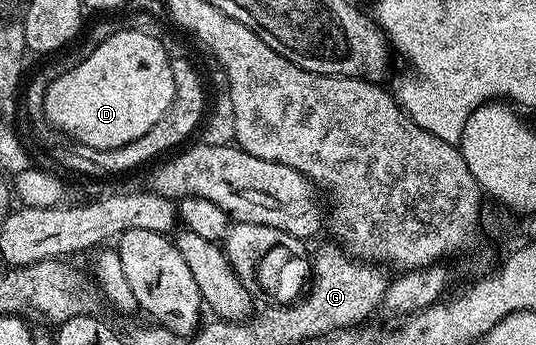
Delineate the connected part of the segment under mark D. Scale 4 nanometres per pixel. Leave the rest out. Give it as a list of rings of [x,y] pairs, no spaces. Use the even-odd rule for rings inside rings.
[[[121,27],[73,71],[67,71],[65,75],[48,83],[44,93],[42,116],[47,116],[48,123],[55,128],[52,130],[87,146],[92,151],[125,147],[125,143],[141,139],[141,135],[145,135],[145,131],[149,131],[173,103],[174,79],[171,66],[173,57],[172,54],[167,54],[167,49],[161,42],[159,37],[145,35],[145,31]]]

